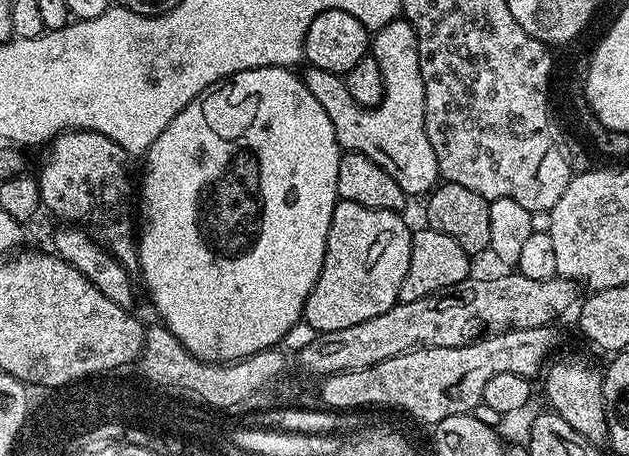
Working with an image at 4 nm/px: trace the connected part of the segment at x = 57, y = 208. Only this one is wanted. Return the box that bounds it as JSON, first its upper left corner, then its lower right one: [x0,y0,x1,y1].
[36,129,138,271]

